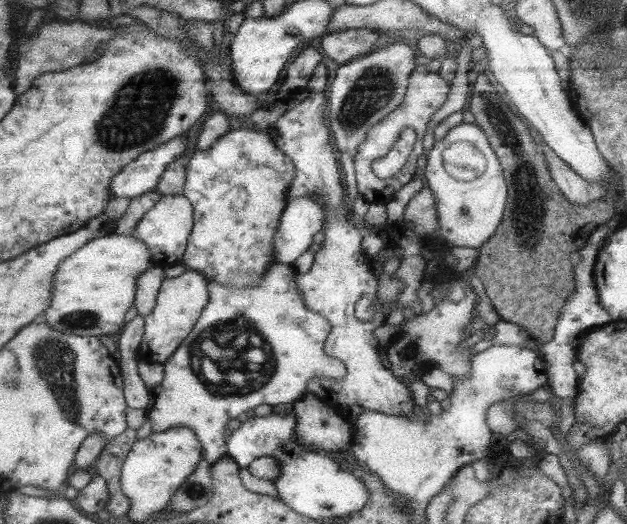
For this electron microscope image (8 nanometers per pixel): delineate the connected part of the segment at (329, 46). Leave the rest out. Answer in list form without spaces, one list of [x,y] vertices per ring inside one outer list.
[[[358,28],[325,33],[321,38],[323,54],[335,60],[337,64],[343,64],[371,53],[379,33],[373,29]]]

